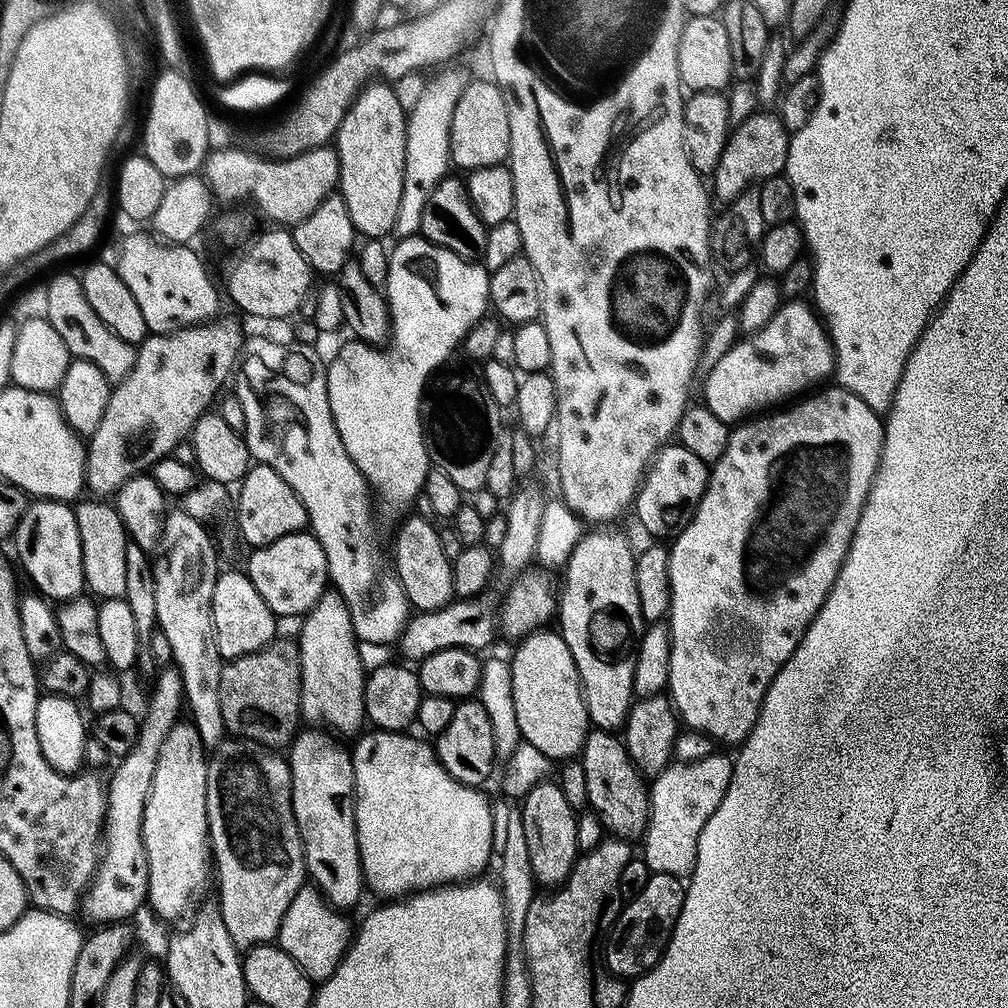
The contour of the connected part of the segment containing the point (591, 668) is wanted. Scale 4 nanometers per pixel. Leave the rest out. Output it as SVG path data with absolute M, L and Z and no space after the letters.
M592 530L592 533L589 531L581 536L572 556L562 568L564 585L561 583L558 588L558 631L566 646L570 646L589 721L600 730L620 730L634 703L636 647L640 644L646 621L638 602L634 551L622 533L604 531L608 530Z

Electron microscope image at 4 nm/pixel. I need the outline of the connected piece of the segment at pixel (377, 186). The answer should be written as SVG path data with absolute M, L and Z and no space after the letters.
M376 80L366 84L356 96L335 134L334 147L339 154L338 190L361 237L381 239L395 229L402 200L407 117L393 87Z

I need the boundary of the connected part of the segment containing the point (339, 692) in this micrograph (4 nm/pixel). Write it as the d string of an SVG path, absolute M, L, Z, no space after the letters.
M326 590L320 595L320 600L303 617L304 625L300 628L298 643L300 645L300 715L309 725L323 726L341 737L348 736L351 732L361 731L360 723L365 723L364 715L364 682L366 667L360 661L360 652L356 631L350 618L350 610L346 602L335 590Z

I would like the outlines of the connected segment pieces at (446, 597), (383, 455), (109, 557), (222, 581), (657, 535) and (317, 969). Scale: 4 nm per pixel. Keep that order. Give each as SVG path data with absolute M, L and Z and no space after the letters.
M412 516L400 524L396 532L396 568L394 575L400 581L404 597L417 613L436 611L453 602L456 587L452 577L452 561L448 560L438 538L439 527L431 519Z
M417 234L405 236L396 240L396 249L393 247L388 253L389 272L388 278L382 285L386 293L388 302L388 316L392 319L392 331L390 333L390 347L385 350L380 346L373 346L363 342L351 342L336 357L332 364L327 365L328 374L328 397L330 398L330 410L334 418L334 426L342 438L342 446L346 446L346 454L358 466L358 470L366 478L369 489L374 493L375 499L380 500L388 508L404 508L415 496L419 497L424 491L424 483L430 471L430 461L428 459L428 448L424 445L424 421L422 419L422 397L426 392L426 385L429 383L428 375L435 368L440 368L452 356L452 351L459 349L464 342L464 335L472 329L472 325L485 319L486 313L490 308L488 299L488 277L490 275L483 263L463 260L458 254L446 250L442 246L432 244L425 240L423 236Z
M81 499L74 508L81 538L84 587L93 597L100 596L101 601L119 600L126 594L126 548L130 541L128 532L118 510L107 499L87 499Z
M224 570L216 577L214 598L212 599L212 617L214 618L218 650L225 661L264 648L267 644L272 643L277 635L278 618L270 610L270 606L266 606L266 602L262 602L262 594L258 594L258 590L254 590L254 582L250 582L248 573L244 570L240 570L240 572Z
M678 442L665 445L649 465L634 501L643 528L655 539L668 540L680 533L692 520L708 485L709 465Z
M305 886L298 890L298 894L290 902L286 914L280 923L278 943L294 962L313 982L323 982L334 974L340 965L344 951L348 949L354 935L353 925L348 925L348 920L343 911L337 910L325 900L324 895L314 886Z

